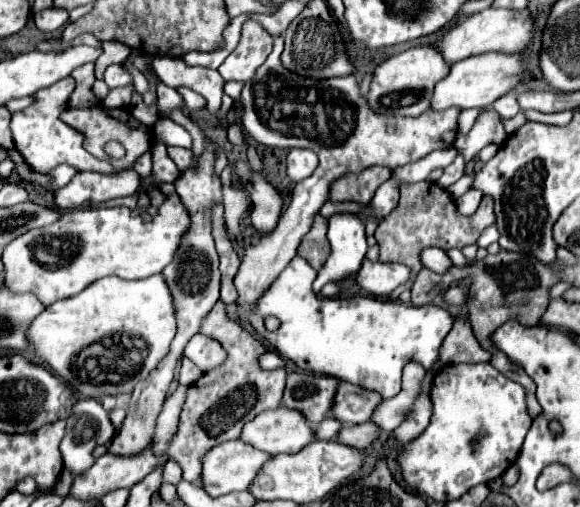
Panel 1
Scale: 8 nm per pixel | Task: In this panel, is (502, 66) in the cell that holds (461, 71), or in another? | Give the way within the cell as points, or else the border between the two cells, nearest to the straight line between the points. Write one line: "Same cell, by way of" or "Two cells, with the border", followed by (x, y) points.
Same cell, by way of (482, 68)

